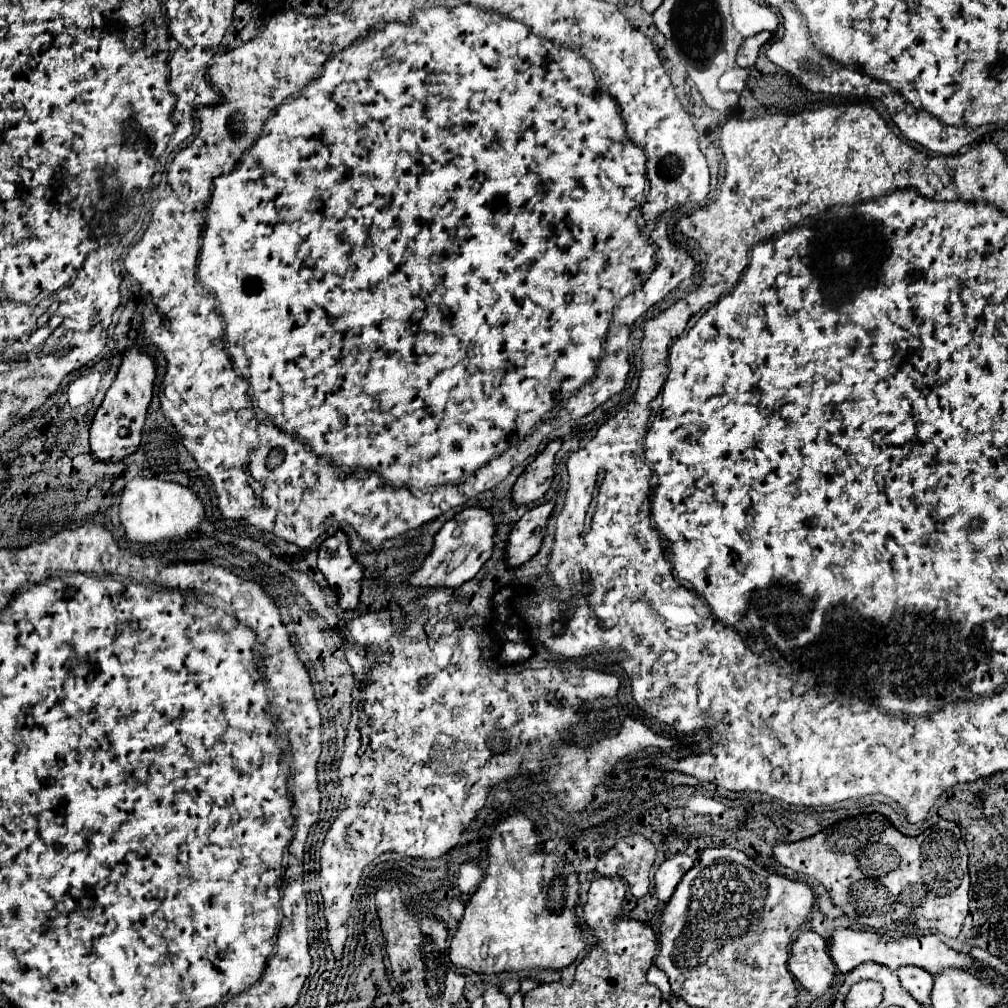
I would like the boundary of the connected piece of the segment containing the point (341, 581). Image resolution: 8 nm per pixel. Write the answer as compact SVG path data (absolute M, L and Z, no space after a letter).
M336 531L320 545L318 569L326 575L330 587L338 593L340 607L354 609L360 599L364 569L352 555L344 531Z

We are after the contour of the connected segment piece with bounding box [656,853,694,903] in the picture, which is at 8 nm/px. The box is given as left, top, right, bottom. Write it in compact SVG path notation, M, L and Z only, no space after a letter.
M680 853L680 855L674 855L672 859L666 859L658 867L658 871L656 871L656 895L660 901L668 903L676 885L686 875L686 871L690 871L692 865L694 865L694 861L686 853Z

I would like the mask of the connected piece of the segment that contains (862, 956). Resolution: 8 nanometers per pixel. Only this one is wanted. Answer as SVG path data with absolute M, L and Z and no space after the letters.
M836 929L832 933L832 943L828 945L828 951L830 951L830 957L834 959L836 967L842 973L850 973L854 967L858 967L860 963L868 963L868 961L886 965L892 971L896 971L898 967L904 967L904 965L914 965L914 967L926 969L930 975L940 975L948 967L952 967L952 969L978 969L978 967L988 969L988 965L972 959L970 955L962 955L962 953L950 949L936 935L890 939L888 935L878 935L878 933L870 933L870 931Z

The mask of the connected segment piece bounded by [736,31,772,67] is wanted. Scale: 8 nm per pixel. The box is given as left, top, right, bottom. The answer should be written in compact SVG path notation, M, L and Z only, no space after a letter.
M762 31L758 35L752 35L748 39L744 39L744 43L740 45L738 49L738 55L736 55L736 63L740 67L752 67L756 63L756 57L758 57L758 51L764 43L768 43L772 39L772 33L770 31Z

